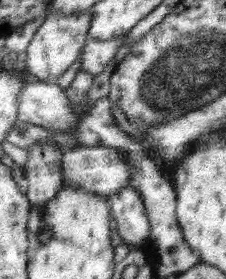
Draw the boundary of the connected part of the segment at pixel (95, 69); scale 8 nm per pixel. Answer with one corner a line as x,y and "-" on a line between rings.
123,33
121,37
115,37
115,39
89,39
82,50
80,71
87,71
87,73
98,76
105,70
109,61
113,60
125,38
127,38
127,33

